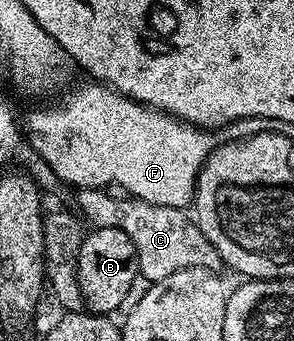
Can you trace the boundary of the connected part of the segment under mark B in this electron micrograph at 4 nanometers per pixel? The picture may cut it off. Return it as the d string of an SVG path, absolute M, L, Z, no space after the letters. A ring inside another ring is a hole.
M93 227L84 236L82 248L79 249L77 277L85 306L92 314L112 316L122 304L123 297L137 274L139 272L135 245L131 245L131 237L127 237L123 229Z

